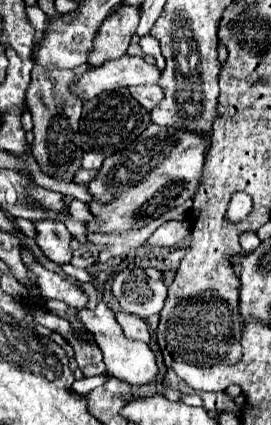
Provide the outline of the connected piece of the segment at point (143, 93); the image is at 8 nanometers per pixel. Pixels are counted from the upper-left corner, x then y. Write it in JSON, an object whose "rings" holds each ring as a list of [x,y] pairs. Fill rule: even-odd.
{"rings":[[[137,86],[137,88],[129,88],[129,92],[147,110],[153,110],[165,96],[165,90],[161,86]]]}

